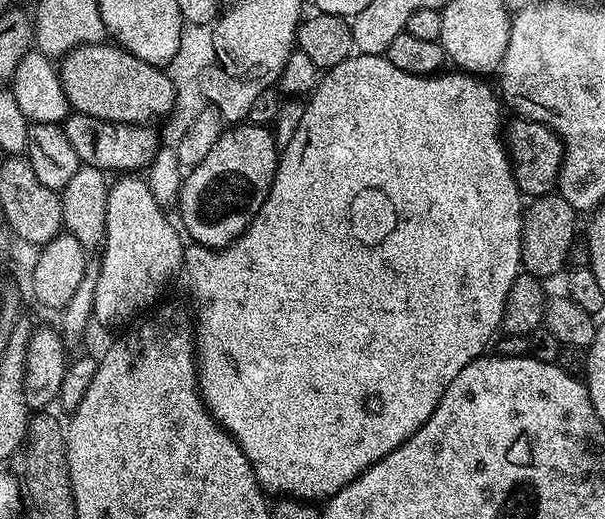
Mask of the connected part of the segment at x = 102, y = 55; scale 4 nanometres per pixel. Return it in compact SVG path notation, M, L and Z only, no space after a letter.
M107 43L81 45L61 62L59 76L69 106L77 113L126 125L151 124L167 118L176 104L175 89L167 72L136 59L116 43Z

